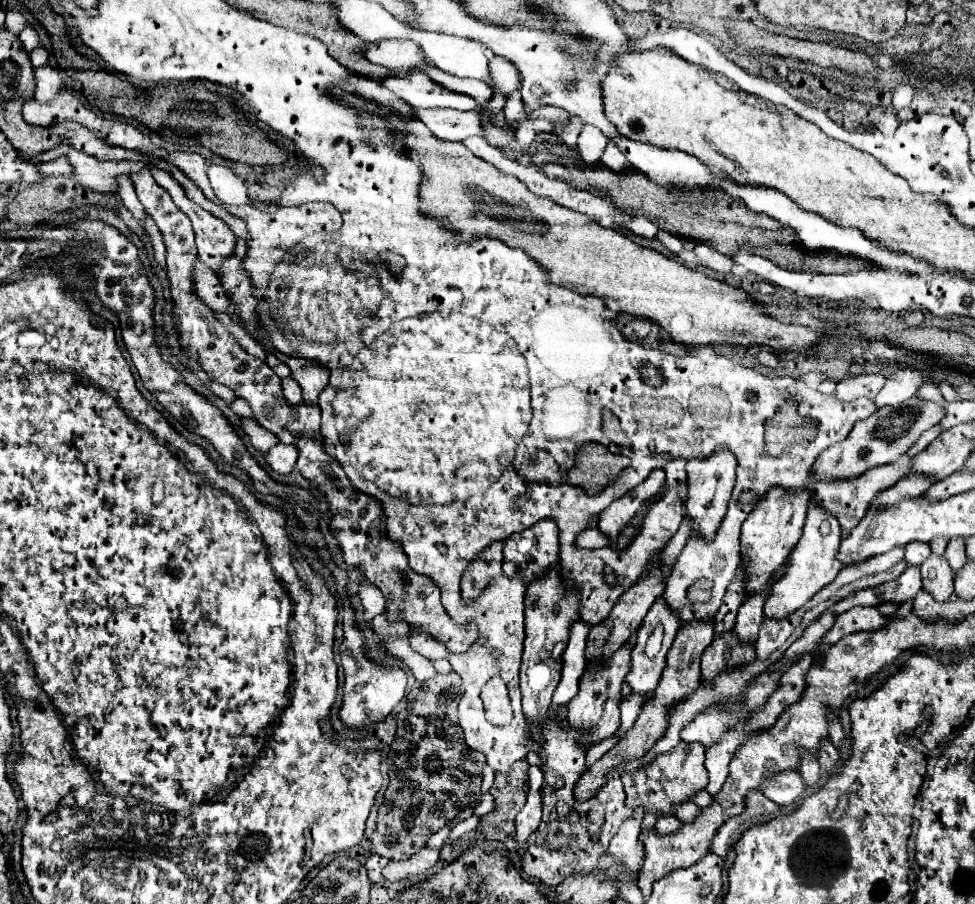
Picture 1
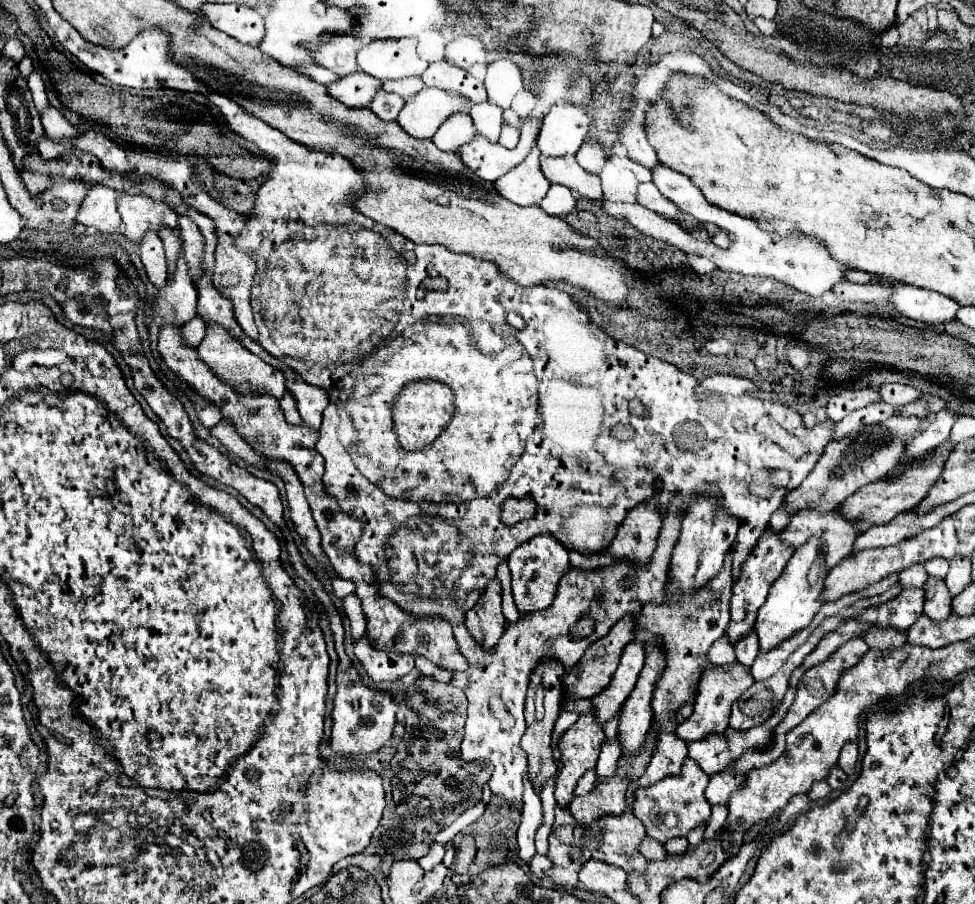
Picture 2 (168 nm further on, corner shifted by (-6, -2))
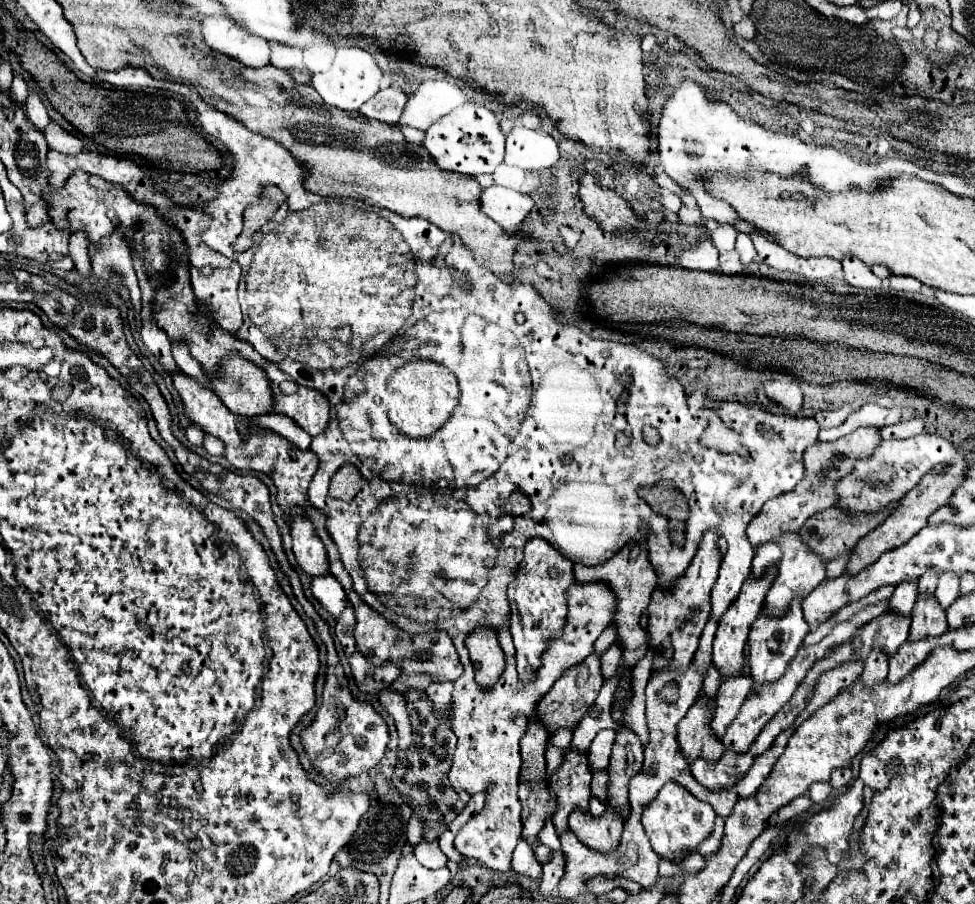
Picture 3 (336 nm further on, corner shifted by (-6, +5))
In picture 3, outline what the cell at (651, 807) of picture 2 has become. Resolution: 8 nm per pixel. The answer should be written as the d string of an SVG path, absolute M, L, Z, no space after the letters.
M667 782L657 794L657 798L643 812L643 826L653 844L655 854L669 862L675 862L677 858L685 860L691 852L695 852L695 848L713 832L713 822L713 808L705 802L695 800L691 792L687 792L683 786L675 782Z

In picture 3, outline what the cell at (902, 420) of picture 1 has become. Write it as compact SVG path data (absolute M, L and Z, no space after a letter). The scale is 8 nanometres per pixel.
M859 428L853 434L843 436L839 440L809 446L803 454L805 478L797 484L797 488L793 492L781 494L781 496L769 500L761 508L761 512L755 516L755 520L751 520L751 524L747 526L747 532L745 532L749 544L757 550L765 542L777 542L779 536L783 536L785 532L799 532L799 528L805 524L805 520L811 518L813 514L835 506L835 498L837 498L835 482L841 480L847 472L851 472L855 460L869 456L879 442L881 442L881 438L879 438L877 428Z

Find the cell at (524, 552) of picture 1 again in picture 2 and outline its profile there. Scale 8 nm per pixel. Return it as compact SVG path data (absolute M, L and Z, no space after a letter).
M537 535L527 543L519 545L509 555L509 569L511 569L511 583L513 583L513 599L519 613L541 611L547 609L557 593L557 583L565 571L569 571L569 555L567 549L553 537L553 535Z

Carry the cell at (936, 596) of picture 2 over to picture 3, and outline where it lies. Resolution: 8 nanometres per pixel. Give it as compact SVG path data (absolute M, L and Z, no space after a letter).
M919 598L915 602L911 614L911 628L909 628L909 642L923 640L927 636L941 636L947 632L947 618L945 610L931 598Z

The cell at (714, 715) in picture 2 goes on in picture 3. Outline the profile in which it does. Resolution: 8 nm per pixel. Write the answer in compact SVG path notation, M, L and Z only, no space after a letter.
M703 696L689 708L687 716L677 724L679 752L683 752L689 764L693 764L697 758L717 762L723 754L723 744L715 738L709 728L713 712L709 712L707 704L709 700Z

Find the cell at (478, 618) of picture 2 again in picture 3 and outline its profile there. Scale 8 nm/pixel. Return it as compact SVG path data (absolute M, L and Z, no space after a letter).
M477 628L469 634L465 646L475 668L475 682L483 690L493 688L505 668L505 656L499 640L495 638L495 632L491 632L489 628Z

